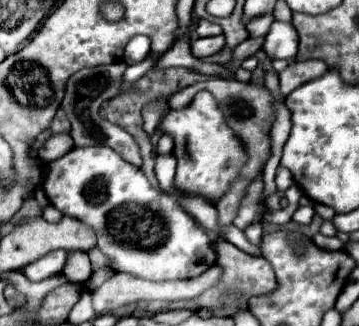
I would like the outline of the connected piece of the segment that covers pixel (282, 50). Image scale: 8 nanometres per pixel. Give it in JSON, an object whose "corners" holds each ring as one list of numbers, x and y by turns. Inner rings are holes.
{"corners":[[275,21,271,25,271,31,265,37,265,53,271,59,283,59,283,57,295,57,297,55,297,45,299,37,293,25]]}

